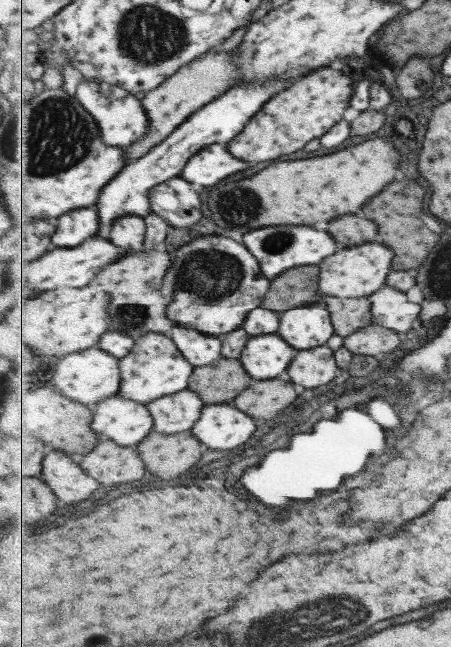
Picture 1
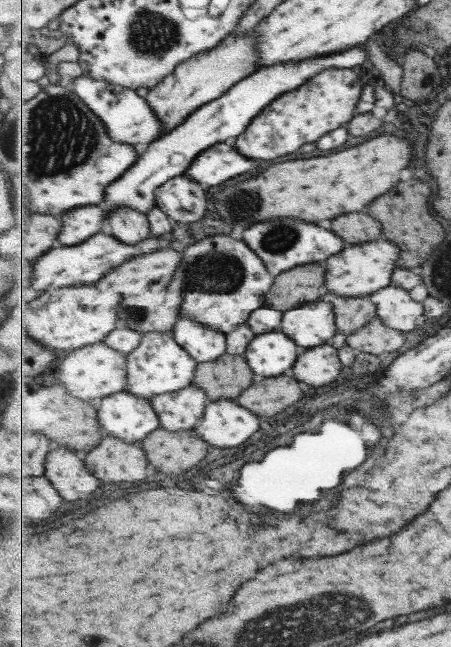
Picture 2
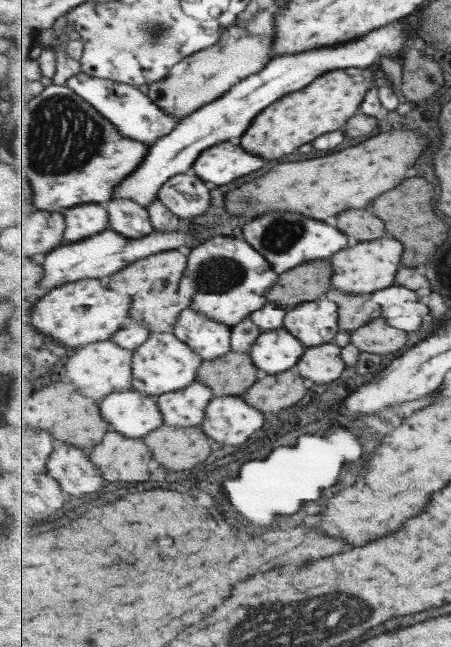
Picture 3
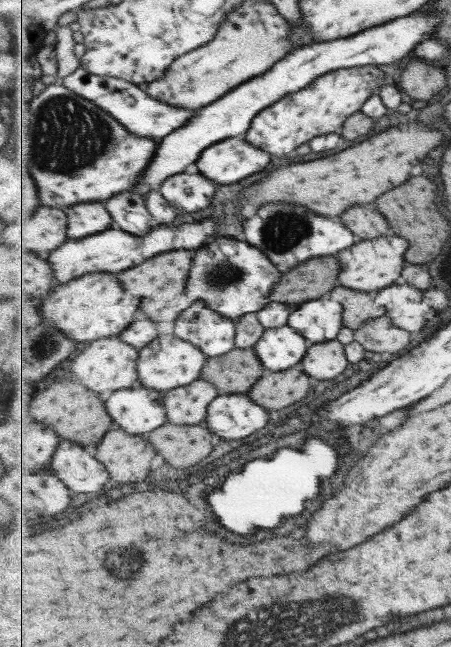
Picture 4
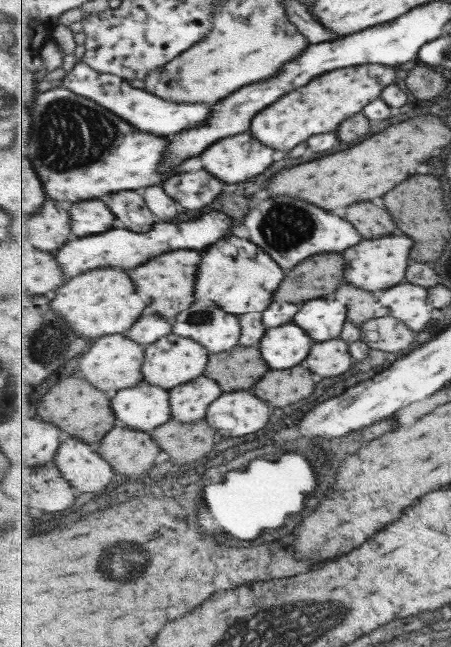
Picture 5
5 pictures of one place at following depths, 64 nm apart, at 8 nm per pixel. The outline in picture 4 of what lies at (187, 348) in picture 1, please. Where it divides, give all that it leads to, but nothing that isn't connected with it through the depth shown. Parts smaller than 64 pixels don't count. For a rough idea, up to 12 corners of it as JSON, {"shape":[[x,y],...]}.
{"shape":[[196,299],[175,335],[207,357],[236,348],[236,323]]}

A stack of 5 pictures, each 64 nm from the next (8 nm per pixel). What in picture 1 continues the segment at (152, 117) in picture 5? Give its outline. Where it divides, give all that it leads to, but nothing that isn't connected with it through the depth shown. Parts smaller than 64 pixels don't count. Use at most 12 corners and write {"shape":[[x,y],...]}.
{"shape":[[86,80],[75,95],[109,146],[150,133],[149,114],[131,91]]}

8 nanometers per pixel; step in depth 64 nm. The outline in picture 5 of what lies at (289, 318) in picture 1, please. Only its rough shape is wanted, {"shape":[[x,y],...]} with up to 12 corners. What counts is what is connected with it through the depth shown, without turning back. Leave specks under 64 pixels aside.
{"shape":[[319,297],[293,317],[316,342],[339,338],[345,303]]}

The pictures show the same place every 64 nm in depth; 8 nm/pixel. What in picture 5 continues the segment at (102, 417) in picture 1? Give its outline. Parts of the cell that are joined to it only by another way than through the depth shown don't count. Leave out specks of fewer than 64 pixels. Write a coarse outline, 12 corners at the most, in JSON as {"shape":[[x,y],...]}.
{"shape":[[143,380],[112,394],[128,428],[151,432],[172,418],[170,392]]}

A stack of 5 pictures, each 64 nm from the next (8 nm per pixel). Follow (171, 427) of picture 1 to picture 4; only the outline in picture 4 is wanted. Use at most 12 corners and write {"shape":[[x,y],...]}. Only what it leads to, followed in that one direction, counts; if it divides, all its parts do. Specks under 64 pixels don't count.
{"shape":[[201,377],[165,392],[170,422],[204,424],[218,390]]}

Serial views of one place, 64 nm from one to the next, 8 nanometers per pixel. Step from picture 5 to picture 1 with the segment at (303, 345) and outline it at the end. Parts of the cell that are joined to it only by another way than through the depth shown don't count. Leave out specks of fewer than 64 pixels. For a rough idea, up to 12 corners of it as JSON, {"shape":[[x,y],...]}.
{"shape":[[278,332],[251,336],[239,360],[254,380],[290,369],[298,352]]}

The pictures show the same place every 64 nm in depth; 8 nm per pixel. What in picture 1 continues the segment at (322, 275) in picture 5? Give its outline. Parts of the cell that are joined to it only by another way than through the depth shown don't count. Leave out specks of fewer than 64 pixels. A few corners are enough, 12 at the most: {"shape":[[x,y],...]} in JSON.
{"shape":[[318,265],[272,280],[263,308],[284,313],[317,302]]}

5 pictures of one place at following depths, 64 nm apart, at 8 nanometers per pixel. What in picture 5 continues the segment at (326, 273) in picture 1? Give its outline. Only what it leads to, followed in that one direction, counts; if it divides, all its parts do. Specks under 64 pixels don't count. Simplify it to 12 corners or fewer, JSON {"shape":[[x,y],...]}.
{"shape":[[402,231],[342,252],[346,282],[381,293],[404,282],[414,239]]}

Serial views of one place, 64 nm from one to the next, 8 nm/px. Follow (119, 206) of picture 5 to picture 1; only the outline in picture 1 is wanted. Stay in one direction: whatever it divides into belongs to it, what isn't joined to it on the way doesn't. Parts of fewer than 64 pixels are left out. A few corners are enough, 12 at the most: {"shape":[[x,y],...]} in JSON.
{"shape":[[143,216],[114,222],[108,238],[128,252],[145,250]]}

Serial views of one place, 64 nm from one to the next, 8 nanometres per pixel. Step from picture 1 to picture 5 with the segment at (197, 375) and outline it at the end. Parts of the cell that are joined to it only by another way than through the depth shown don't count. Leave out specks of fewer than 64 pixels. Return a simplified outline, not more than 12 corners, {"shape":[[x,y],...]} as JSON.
{"shape":[[259,346],[210,355],[224,393],[251,392],[270,370]]}

